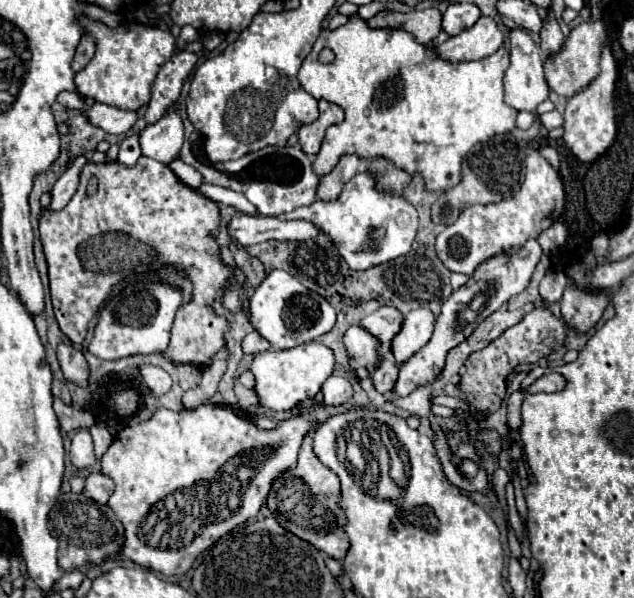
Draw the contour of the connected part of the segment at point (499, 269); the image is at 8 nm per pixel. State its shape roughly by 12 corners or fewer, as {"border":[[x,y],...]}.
{"border":[[530,238],[476,268],[442,304],[432,338],[400,366],[396,396],[442,372],[450,348],[528,288]]}

